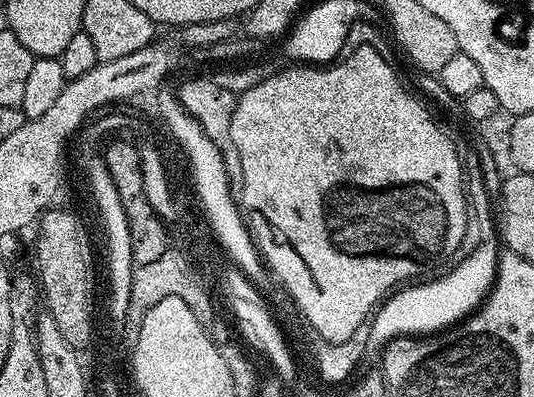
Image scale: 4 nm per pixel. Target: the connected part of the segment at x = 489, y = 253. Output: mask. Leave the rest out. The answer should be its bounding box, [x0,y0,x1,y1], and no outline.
[365,247,498,354]

